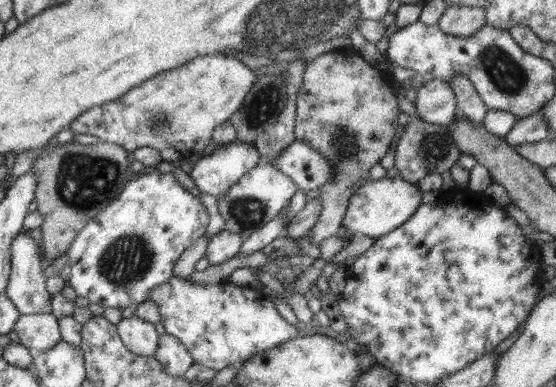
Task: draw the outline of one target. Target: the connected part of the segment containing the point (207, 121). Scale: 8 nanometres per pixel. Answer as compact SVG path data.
M211 54L197 57L178 68L155 75L140 86L127 91L117 100L86 110L72 120L67 127L74 133L90 134L96 136L99 141L117 144L127 152L149 146L160 153L163 161L173 166L180 166L184 162L199 159L211 150L214 146L214 130L220 124L229 121L230 116L240 109L244 97L257 82L259 77L255 75L254 70L255 68L249 68L234 56Z

